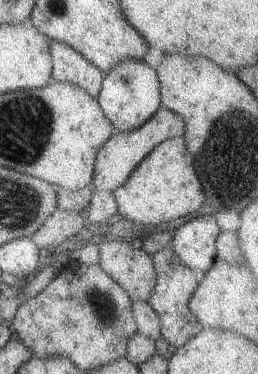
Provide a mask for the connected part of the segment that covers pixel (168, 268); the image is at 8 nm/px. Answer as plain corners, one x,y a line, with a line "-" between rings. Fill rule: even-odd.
172,248
155,252
151,259
155,270
156,282
147,303
158,314
161,322
160,334
170,346
178,348
202,330
200,321
190,312
188,301
196,290
199,275
190,270

